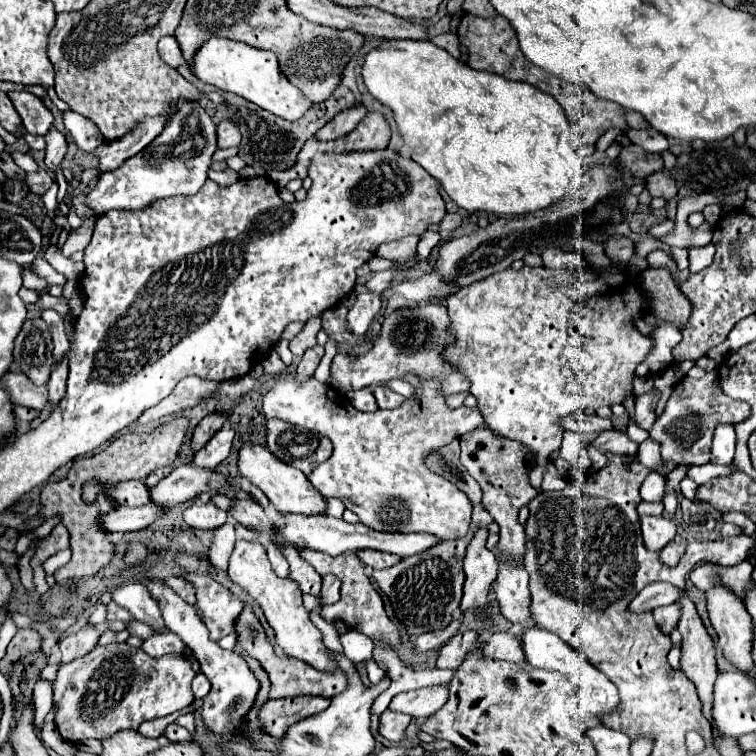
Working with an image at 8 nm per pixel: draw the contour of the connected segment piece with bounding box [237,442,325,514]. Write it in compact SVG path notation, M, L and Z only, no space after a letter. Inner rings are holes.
M243 442L239 450L237 460L239 474L245 476L249 482L253 482L257 488L263 490L263 494L273 502L275 510L279 512L295 512L295 514L323 514L325 512L325 500L321 494L311 486L311 482L305 478L301 470L295 470L295 466L281 462L275 458L267 446L257 442Z

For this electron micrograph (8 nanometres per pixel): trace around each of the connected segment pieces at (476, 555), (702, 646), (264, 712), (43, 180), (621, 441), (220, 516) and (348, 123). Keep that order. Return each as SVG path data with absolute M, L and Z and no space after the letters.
M479 528L471 544L467 546L467 554L463 560L463 568L467 576L465 588L463 588L463 600L461 600L463 612L487 610L489 604L493 602L489 592L491 592L491 584L497 578L499 564L493 552L485 548L487 534L489 534L487 528Z
M683 596L679 598L679 606L681 606L681 618L679 618L679 632L683 636L683 646L681 646L681 670L687 674L689 680L693 680L693 684L697 686L697 694L703 702L703 712L705 716L711 720L711 698L713 698L713 682L717 676L717 664L715 664L715 648L713 648L713 640L707 634L693 602Z
M297 696L297 698L281 698L269 700L261 708L261 724L263 730L271 736L283 738L287 734L287 726L291 722L299 722L299 718L311 718L311 714L319 714L329 706L327 698L317 696Z
M39 166L39 172L35 172L35 174L27 174L25 182L27 182L27 186L29 186L29 190L31 190L33 194L43 196L43 194L51 188L51 184L53 184L55 180L51 178L51 174L47 174L45 166Z
M609 430L609 432L601 432L597 436L597 440L591 444L593 448L597 448L599 452L611 452L611 454L635 454L639 444L633 442L631 438L627 438L627 434L617 432L617 430Z
M203 504L203 506L189 506L183 512L183 518L191 528L215 530L227 522L227 512L219 510L213 504Z
M363 104L355 106L355 108L349 108L341 114L337 114L327 126L323 126L319 130L319 134L315 134L317 140L321 142L327 142L327 140L335 140L335 138L341 138L343 134L349 134L351 130L355 130L355 126L359 126L359 122L365 118L365 108Z

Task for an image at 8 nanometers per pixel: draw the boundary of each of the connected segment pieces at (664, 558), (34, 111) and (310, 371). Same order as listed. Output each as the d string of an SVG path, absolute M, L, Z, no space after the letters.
M669 542L669 544L659 552L659 558L661 558L661 562L677 562L683 552L685 552L685 544Z
M9 92L9 98L15 104L29 134L45 136L47 130L51 130L53 116L37 96L29 92Z
M313 346L313 348L309 348L309 350L303 354L303 358L299 360L295 380L297 380L297 382L305 382L307 378L313 378L315 370L317 370L321 358L323 358L323 354L325 354L325 350L323 350L321 346Z

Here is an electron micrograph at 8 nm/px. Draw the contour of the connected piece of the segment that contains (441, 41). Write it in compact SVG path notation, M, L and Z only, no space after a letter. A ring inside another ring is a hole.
M453 32L439 34L439 36L435 36L431 42L437 44L437 46L441 46L441 48L445 48L445 50L447 50L449 54L453 54L455 58L461 56L461 44L459 44L459 38L457 38L457 34L453 34Z

